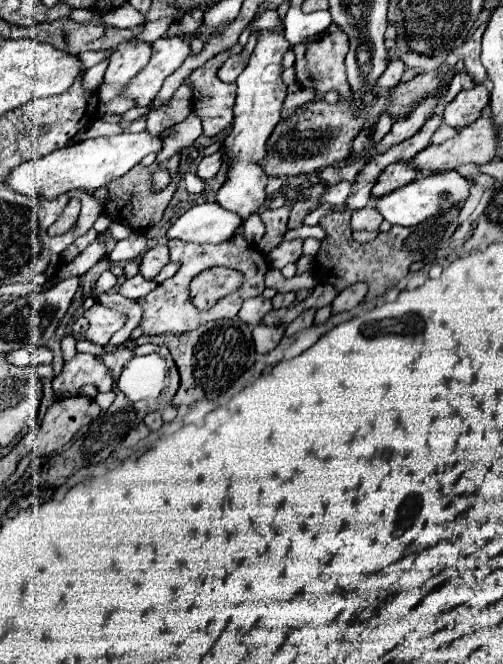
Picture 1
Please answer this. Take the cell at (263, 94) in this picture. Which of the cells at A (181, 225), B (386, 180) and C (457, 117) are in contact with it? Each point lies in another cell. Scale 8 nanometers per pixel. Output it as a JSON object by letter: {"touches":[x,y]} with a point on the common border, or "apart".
{"A":{"touches":[230,210]},"B":"apart","C":"apart"}

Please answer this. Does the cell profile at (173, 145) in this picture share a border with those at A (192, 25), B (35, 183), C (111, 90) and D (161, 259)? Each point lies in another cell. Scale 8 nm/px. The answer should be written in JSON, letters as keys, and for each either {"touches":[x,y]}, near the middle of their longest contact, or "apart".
{"A":"apart","B":{"touches":[161,145]},"C":"apart","D":"apart"}

